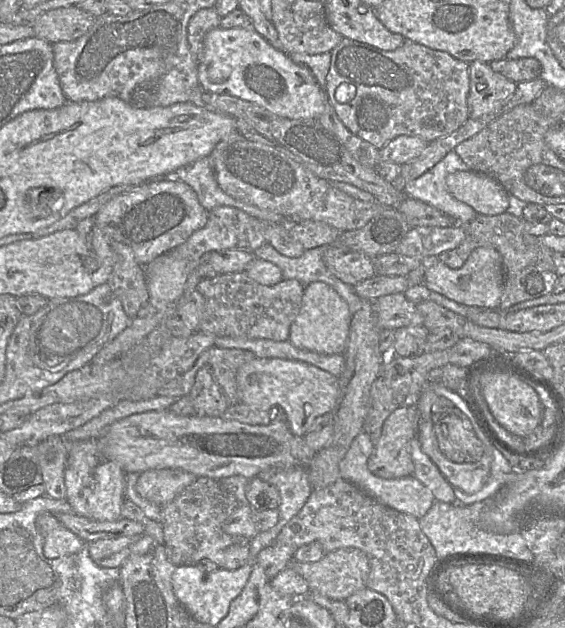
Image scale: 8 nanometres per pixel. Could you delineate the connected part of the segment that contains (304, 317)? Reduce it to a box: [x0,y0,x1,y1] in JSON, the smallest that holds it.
[288,282,351,355]

